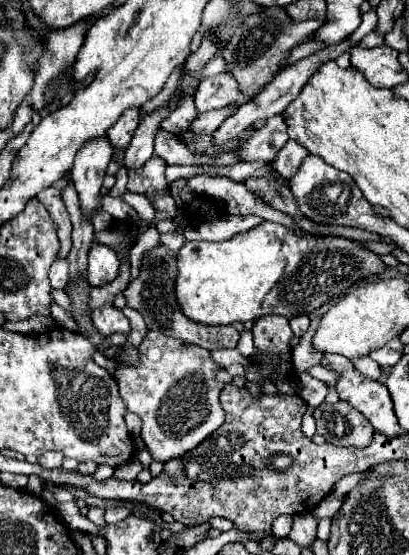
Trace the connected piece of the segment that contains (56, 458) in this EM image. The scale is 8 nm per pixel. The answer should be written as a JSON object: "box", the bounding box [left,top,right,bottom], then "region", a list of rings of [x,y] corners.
{"box":[37,452,63,470],"region":[[[47,452],[47,454],[43,454],[39,458],[37,464],[43,466],[43,468],[47,468],[47,470],[53,470],[53,468],[59,468],[61,462],[63,462],[63,454],[61,452]]]}

